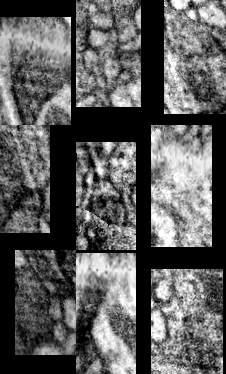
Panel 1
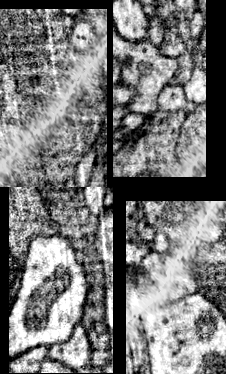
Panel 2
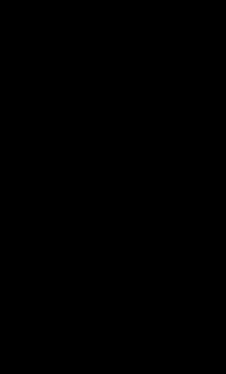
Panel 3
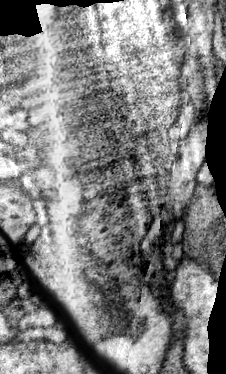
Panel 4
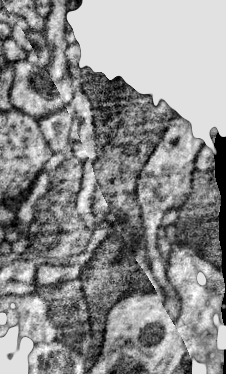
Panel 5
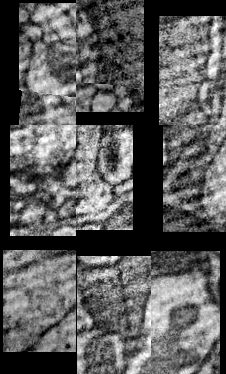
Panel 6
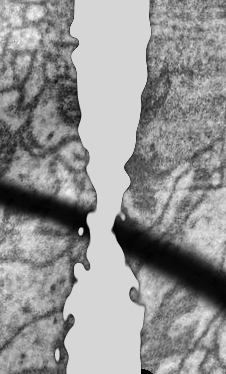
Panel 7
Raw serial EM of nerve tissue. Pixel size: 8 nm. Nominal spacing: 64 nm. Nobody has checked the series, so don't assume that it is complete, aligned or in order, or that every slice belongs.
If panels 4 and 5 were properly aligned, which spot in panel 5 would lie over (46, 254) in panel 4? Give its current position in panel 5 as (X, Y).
(57, 186)

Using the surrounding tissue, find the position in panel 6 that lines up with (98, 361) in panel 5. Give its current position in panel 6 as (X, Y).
(135, 346)

